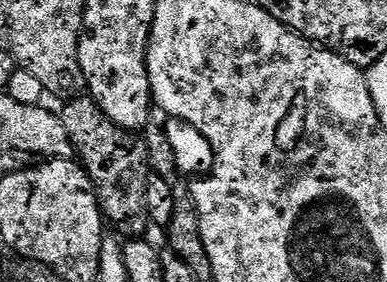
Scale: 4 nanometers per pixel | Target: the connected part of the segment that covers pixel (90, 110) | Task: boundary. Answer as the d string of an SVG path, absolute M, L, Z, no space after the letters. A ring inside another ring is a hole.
M87 93L77 94L65 103L68 104L62 110L62 118L68 136L79 162L96 186L96 198L100 200L100 209L107 222L111 226L113 223L117 232L126 234L123 236L147 236L150 220L146 205L146 185L150 168L143 138L114 125L114 121L110 121L110 117L102 113L100 106Z

